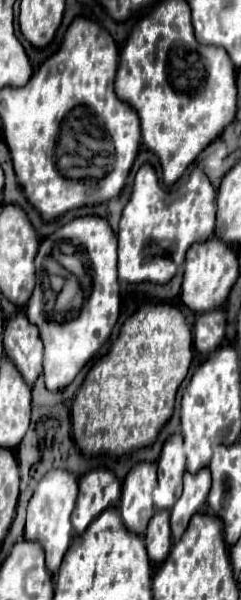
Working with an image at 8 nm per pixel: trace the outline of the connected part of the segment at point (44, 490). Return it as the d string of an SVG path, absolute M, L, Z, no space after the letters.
M53 470L47 472L37 484L29 508L27 508L27 526L25 526L25 538L37 540L45 550L45 566L51 574L57 572L61 566L61 560L73 540L73 526L71 526L71 512L75 508L77 500L77 476L73 476L67 470Z

